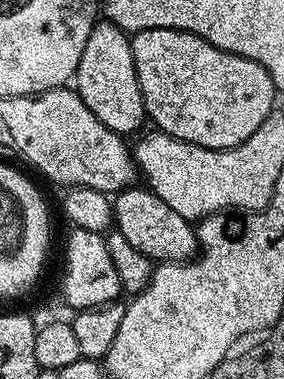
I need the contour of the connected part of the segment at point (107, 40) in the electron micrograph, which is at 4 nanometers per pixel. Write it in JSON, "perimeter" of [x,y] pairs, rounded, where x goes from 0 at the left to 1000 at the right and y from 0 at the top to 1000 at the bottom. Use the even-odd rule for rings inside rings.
{"perimeter":[[[377,50],[342,53],[335,71],[317,82],[317,103],[303,103],[303,124],[289,124],[289,156],[268,179],[261,206],[264,243],[331,293],[331,303],[394,351],[454,356],[514,319],[514,290],[507,282],[507,253],[486,219],[486,198],[472,187],[472,145],[465,142],[465,113],[454,90]]]}

